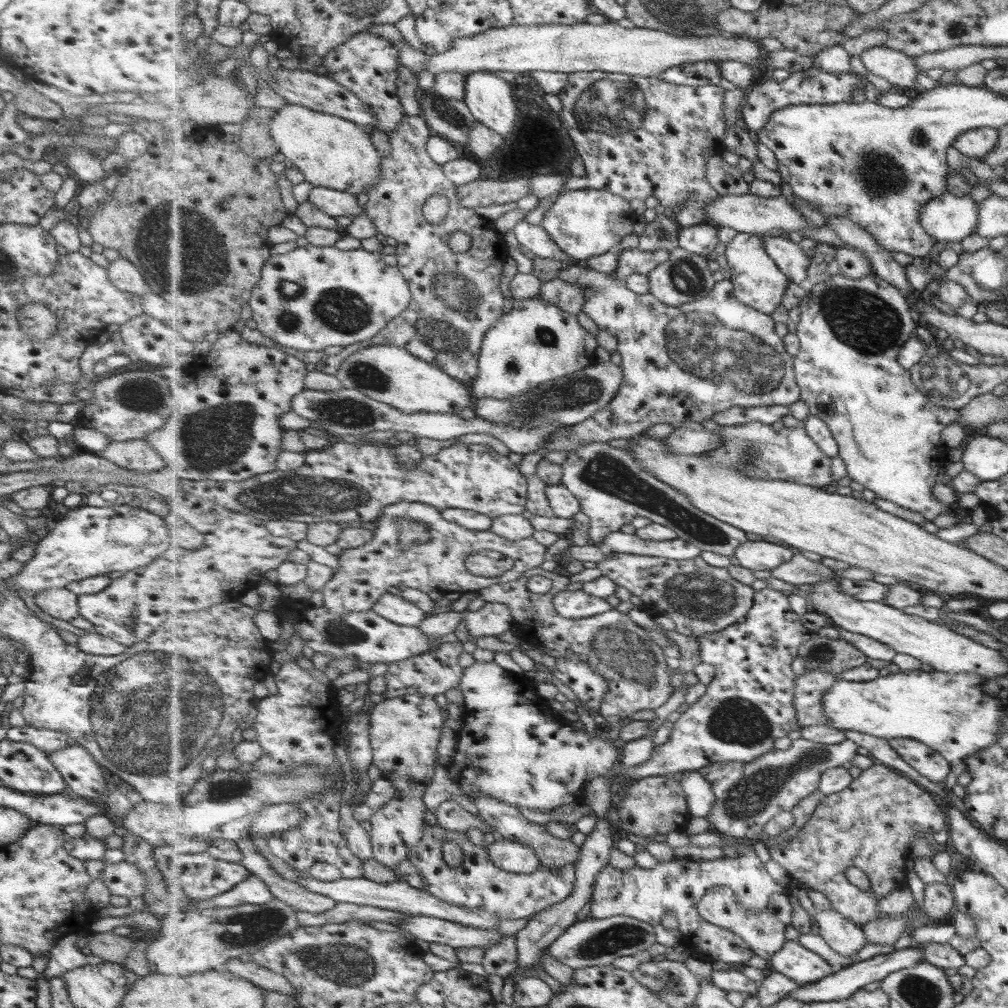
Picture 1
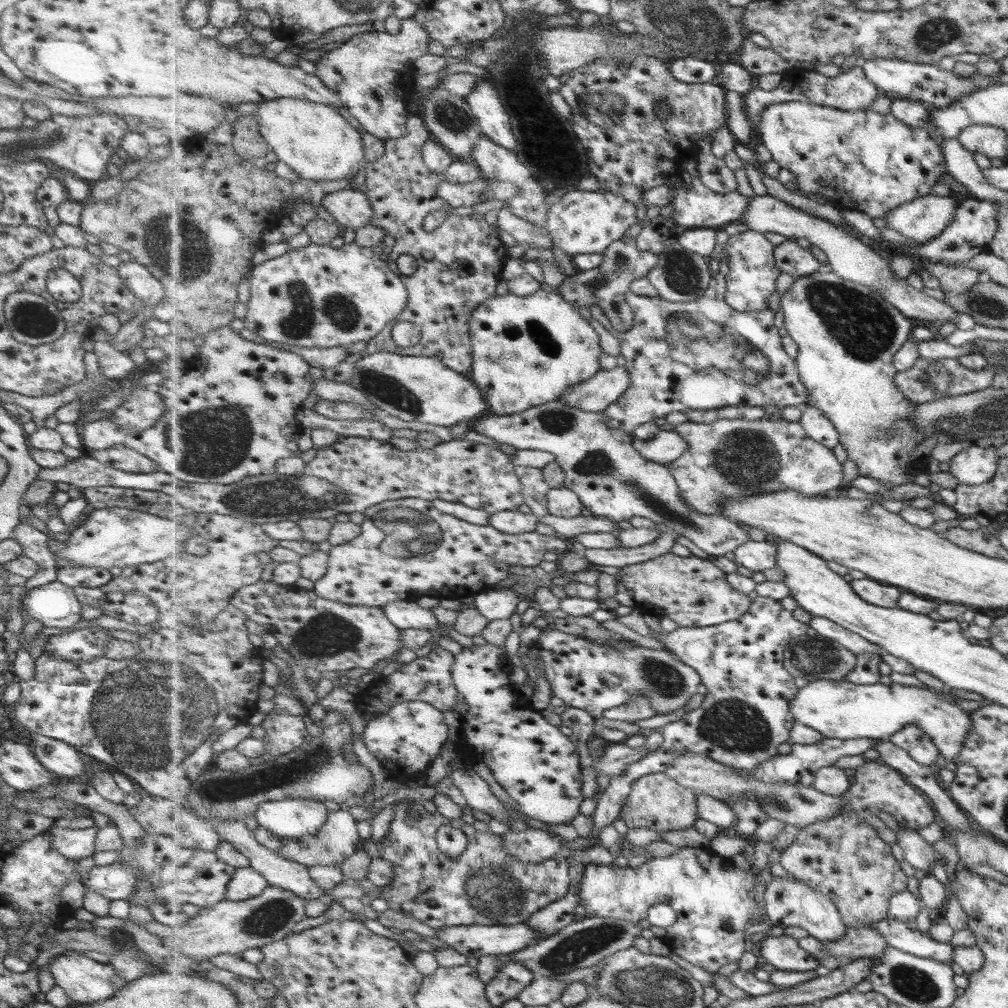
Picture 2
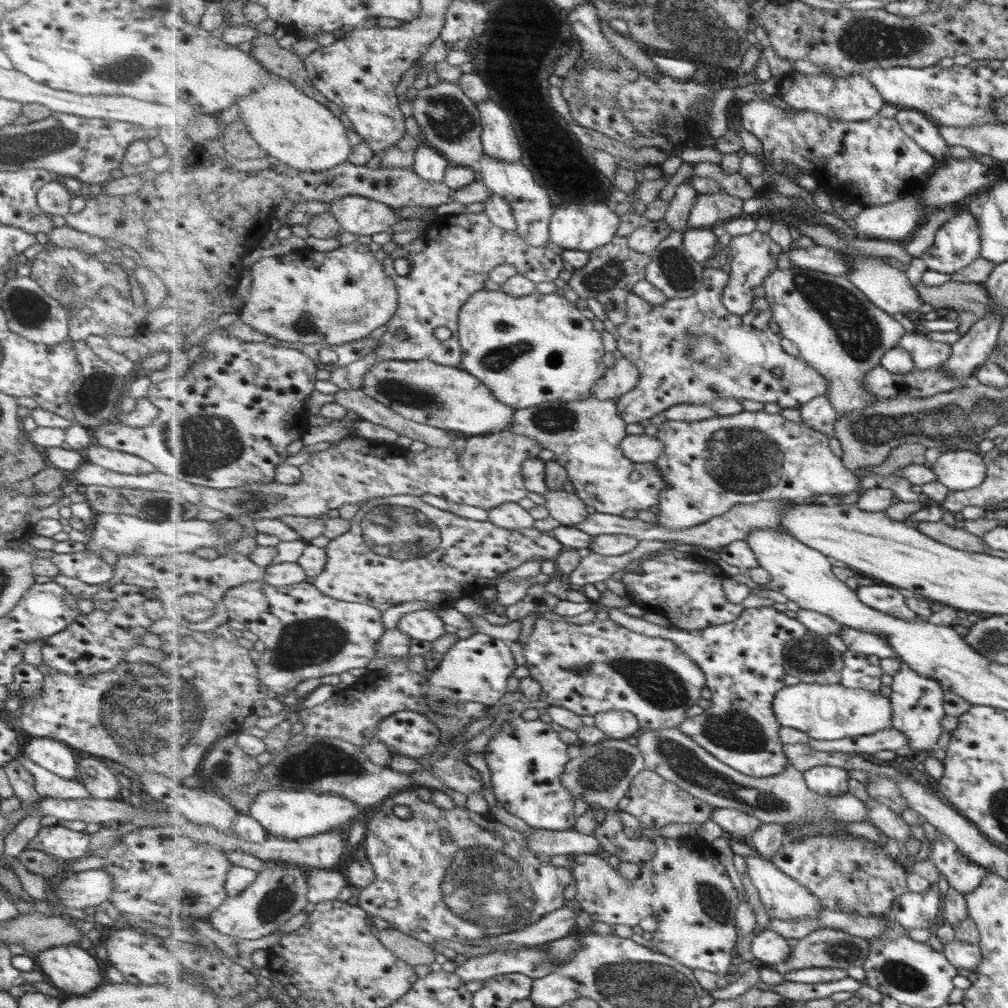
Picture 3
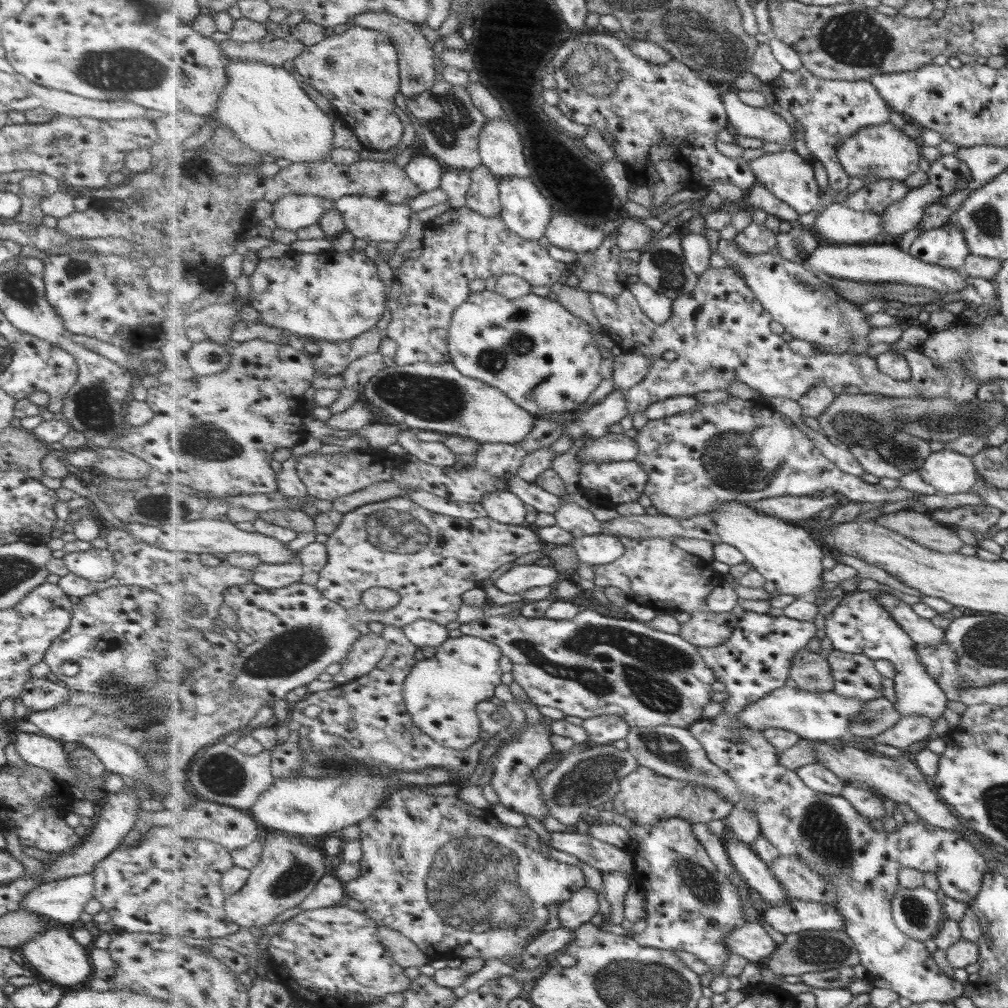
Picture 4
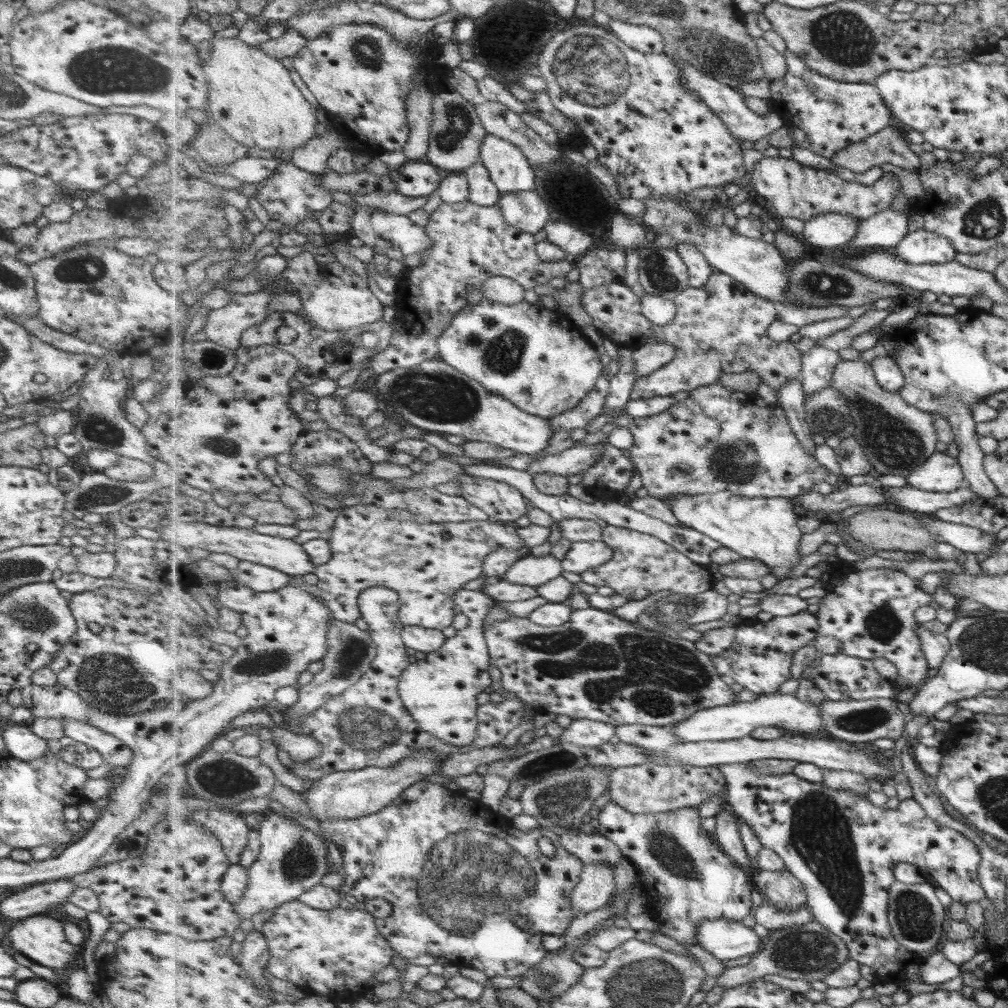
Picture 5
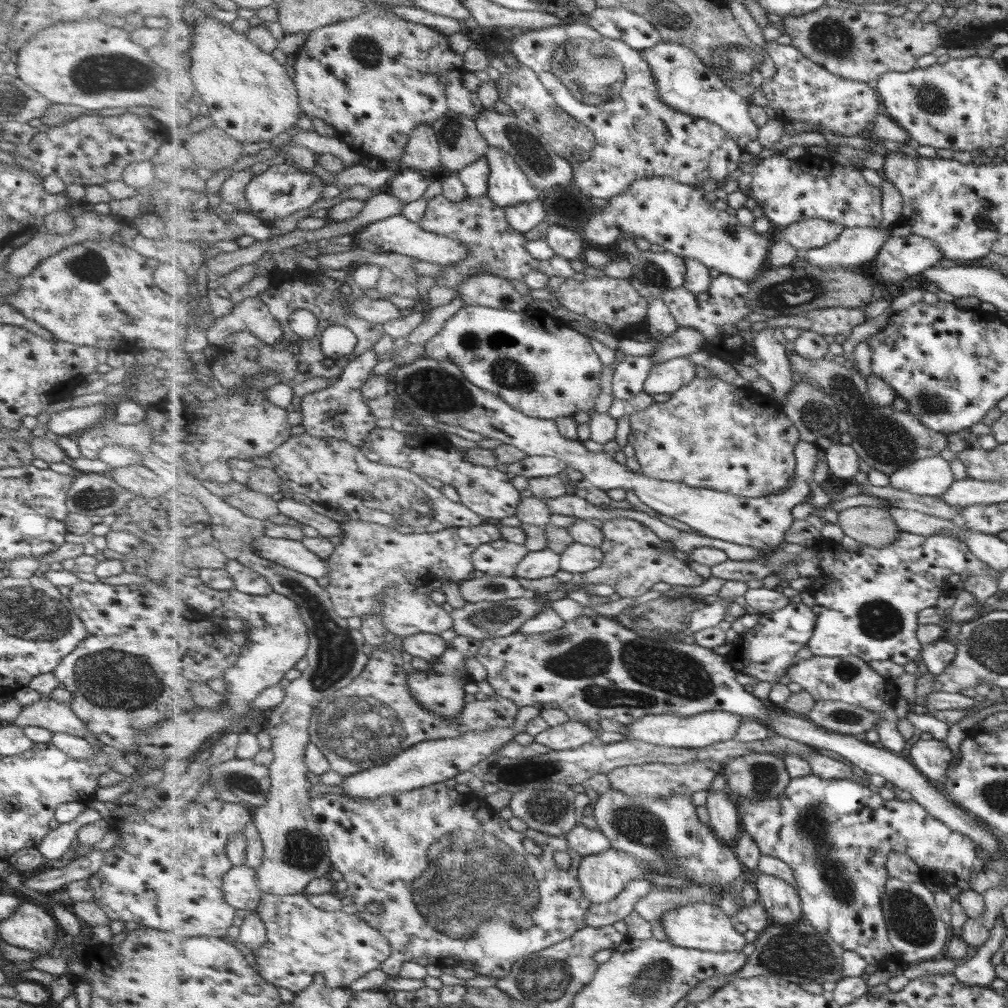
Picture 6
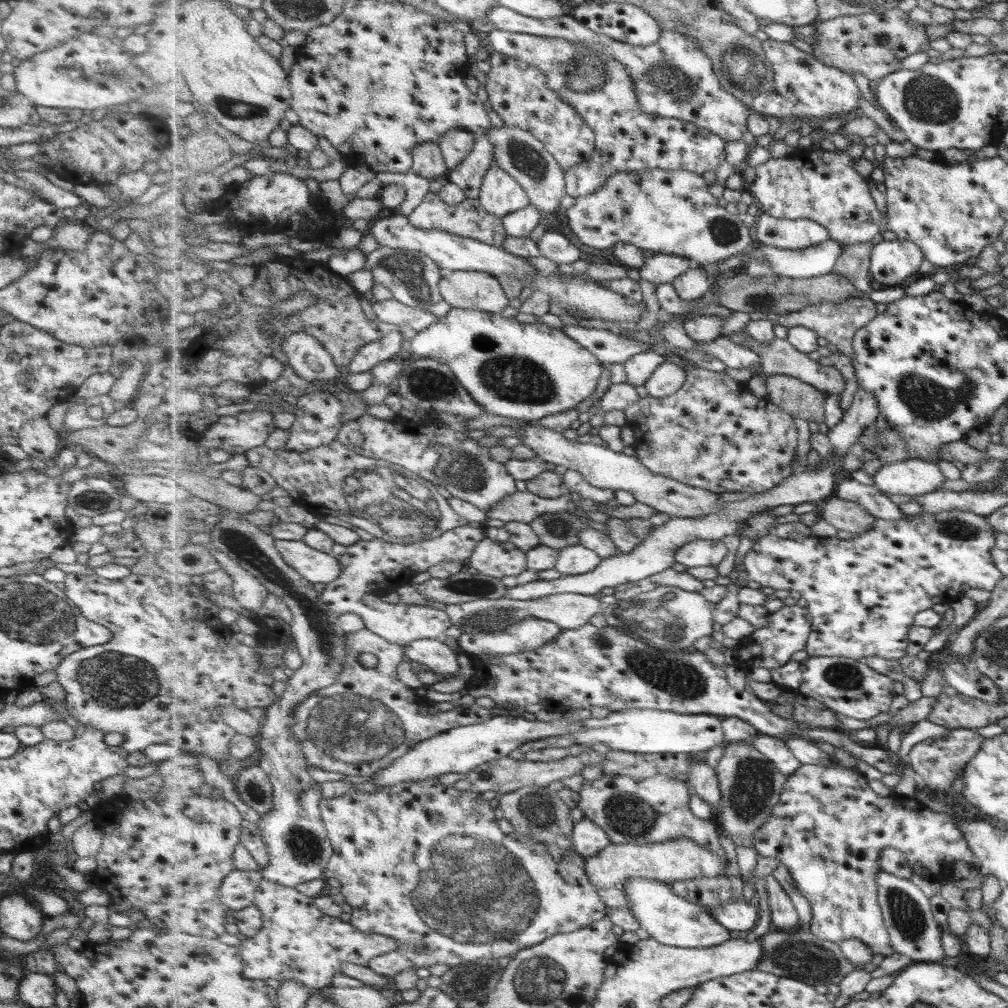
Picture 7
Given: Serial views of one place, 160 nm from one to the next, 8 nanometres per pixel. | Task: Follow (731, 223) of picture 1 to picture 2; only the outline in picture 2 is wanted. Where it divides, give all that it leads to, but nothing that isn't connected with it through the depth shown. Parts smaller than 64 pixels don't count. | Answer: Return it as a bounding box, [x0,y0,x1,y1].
[741,194,958,324]

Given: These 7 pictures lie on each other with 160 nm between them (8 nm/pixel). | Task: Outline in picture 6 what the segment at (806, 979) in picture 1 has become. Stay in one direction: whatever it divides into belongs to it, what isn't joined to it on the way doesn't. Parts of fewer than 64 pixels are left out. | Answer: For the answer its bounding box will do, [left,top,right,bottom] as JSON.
[659,903,747,952]

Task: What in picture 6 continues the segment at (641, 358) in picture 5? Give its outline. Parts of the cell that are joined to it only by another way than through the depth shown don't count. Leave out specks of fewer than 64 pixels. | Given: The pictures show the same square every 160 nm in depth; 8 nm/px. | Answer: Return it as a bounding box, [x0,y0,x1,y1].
[650,327,705,363]

